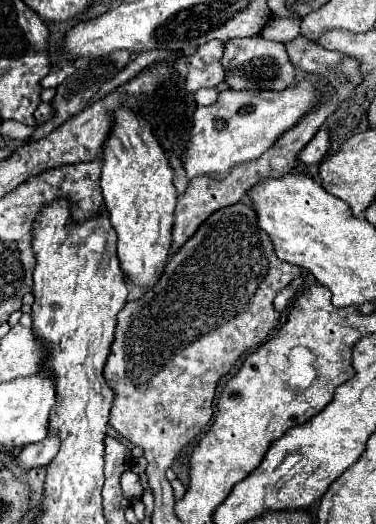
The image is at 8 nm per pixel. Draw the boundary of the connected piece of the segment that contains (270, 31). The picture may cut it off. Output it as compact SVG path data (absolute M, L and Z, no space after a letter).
M271 17L267 27L263 27L261 35L269 41L281 41L287 43L293 37L297 37L297 19L285 19L285 17Z

